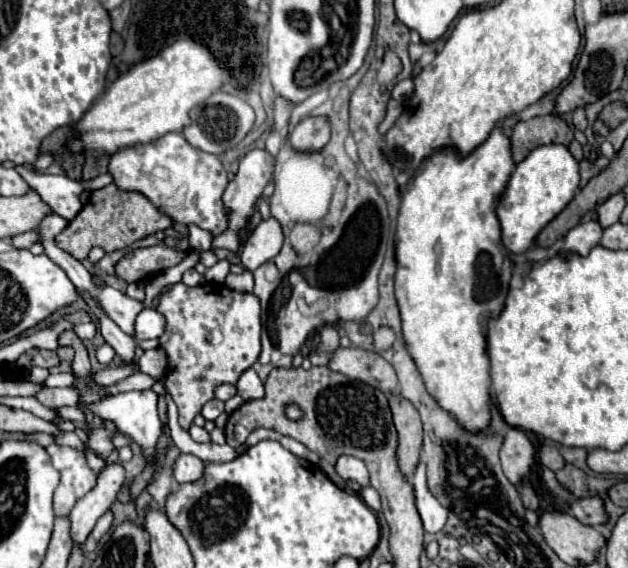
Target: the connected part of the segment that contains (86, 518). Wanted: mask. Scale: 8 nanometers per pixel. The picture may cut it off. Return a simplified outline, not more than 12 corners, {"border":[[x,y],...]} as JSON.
{"border":[[117,464],[69,516],[73,544],[85,544],[95,522],[115,502],[125,470]]}

